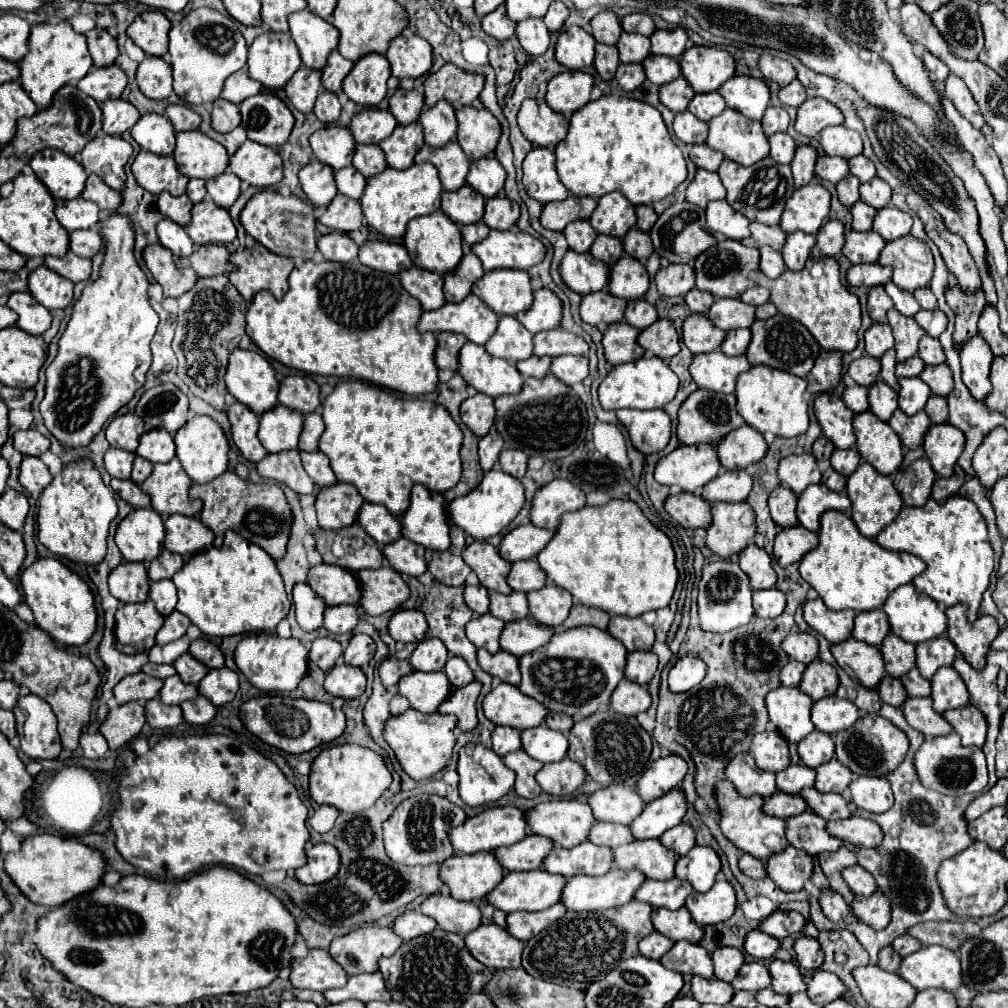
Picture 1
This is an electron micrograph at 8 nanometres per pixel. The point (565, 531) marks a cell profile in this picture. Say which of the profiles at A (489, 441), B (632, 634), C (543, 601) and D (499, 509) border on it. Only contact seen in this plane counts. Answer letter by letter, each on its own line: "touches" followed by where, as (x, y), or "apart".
A: apart
B: touches (633, 616)
C: touches (563, 588)
D: apart

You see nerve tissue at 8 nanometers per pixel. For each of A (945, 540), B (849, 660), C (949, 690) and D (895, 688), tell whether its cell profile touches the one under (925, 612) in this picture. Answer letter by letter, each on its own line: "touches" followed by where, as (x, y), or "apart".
A: touches (927, 595)
B: apart
C: apart
D: apart

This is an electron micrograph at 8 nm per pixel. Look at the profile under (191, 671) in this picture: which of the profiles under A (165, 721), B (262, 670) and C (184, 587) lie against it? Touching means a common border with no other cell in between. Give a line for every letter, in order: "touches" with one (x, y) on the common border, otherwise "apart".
A: apart
B: apart
C: apart

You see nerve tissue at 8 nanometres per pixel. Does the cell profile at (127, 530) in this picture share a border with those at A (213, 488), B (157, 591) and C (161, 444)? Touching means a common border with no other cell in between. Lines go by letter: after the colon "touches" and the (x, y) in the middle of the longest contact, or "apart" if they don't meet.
A: apart
B: apart
C: apart

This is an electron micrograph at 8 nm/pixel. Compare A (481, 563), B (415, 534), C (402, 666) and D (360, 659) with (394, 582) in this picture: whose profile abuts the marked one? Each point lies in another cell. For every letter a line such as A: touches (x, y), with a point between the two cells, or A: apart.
A: apart
B: apart
C: apart
D: apart

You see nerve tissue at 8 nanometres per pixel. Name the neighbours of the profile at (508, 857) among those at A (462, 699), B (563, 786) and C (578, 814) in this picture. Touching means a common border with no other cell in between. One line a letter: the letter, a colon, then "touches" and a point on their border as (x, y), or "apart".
A: apart
B: apart
C: touches (543, 836)

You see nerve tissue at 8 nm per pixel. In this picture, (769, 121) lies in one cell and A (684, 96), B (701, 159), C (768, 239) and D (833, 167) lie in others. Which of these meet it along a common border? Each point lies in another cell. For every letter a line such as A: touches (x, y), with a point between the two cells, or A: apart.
A: apart
B: apart
C: apart
D: apart

